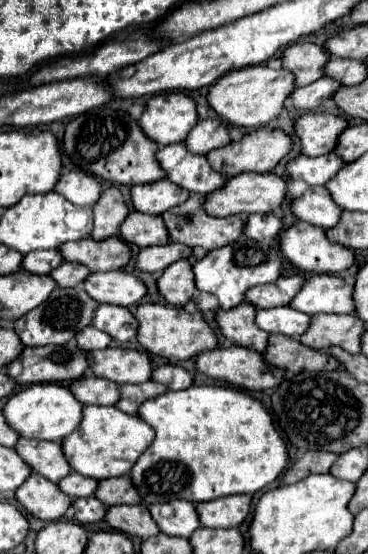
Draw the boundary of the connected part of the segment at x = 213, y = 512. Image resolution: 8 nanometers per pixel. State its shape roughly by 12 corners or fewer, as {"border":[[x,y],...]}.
{"border":[[251,494],[195,504],[201,526],[237,528]]}

